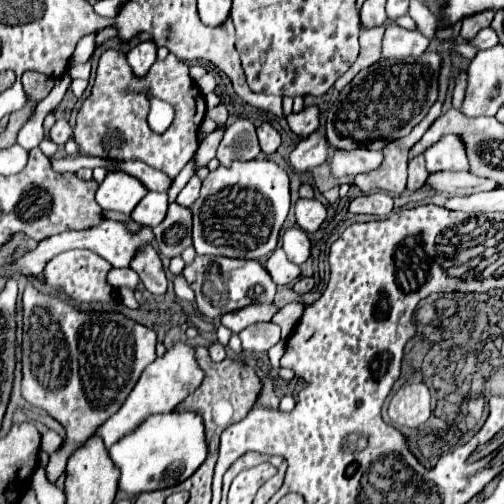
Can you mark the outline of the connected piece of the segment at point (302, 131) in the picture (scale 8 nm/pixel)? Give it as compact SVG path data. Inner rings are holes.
M316 104L306 106L300 112L288 114L286 120L288 120L288 126L292 128L292 132L296 132L296 134L306 138L308 134L312 134L320 126L320 108Z

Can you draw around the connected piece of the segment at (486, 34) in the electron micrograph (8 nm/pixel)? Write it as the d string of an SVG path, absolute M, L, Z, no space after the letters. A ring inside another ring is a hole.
M484 28L484 30L480 30L480 32L474 36L474 40L468 42L468 44L476 46L478 50L488 50L488 48L494 48L494 46L498 44L498 36L496 36L496 32L494 32L492 28Z

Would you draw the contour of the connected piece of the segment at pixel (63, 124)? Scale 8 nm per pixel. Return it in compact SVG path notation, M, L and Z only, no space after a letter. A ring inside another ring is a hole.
M64 118L58 120L50 130L50 140L56 144L66 144L70 138L72 138L72 128L70 128L68 120L64 120Z

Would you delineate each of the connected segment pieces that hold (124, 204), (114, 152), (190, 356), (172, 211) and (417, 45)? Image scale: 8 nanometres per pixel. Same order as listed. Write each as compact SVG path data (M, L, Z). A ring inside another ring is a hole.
M108 172L96 192L96 202L104 210L116 210L128 216L146 192L148 188L140 180L134 180L134 176L126 176L126 172Z
M116 48L102 52L96 70L96 82L78 110L74 140L88 156L140 160L154 166L168 176L176 178L184 164L194 156L198 148L198 128L206 116L206 100L190 78L190 66L168 54L164 60L156 60L146 76L134 76L126 54ZM150 98L164 100L174 106L176 116L164 134L156 134L148 126Z
M176 342L172 348L168 348L168 352L162 358L156 358L150 366L146 366L146 370L142 372L140 380L136 382L134 390L130 392L122 408L114 416L110 416L104 424L100 424L94 436L102 438L106 450L110 450L112 444L116 444L126 434L134 432L148 416L172 412L176 404L180 404L188 394L192 394L200 386L202 378L204 378L204 372L198 368L194 360L194 348L188 344Z
M172 202L166 218L154 228L154 234L164 256L180 256L192 244L192 210Z
M388 24L382 40L382 56L394 60L420 56L428 44L430 40L420 30L406 30L398 24Z

